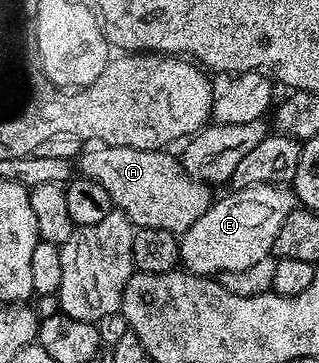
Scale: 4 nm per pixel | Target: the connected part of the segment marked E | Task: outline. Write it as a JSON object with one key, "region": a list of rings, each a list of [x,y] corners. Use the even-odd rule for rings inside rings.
{"region":[[[256,184],[230,191],[230,196],[214,199],[193,226],[180,233],[180,263],[195,276],[216,277],[222,272],[247,270],[259,258],[270,255],[273,243],[295,207],[292,187]]]}

